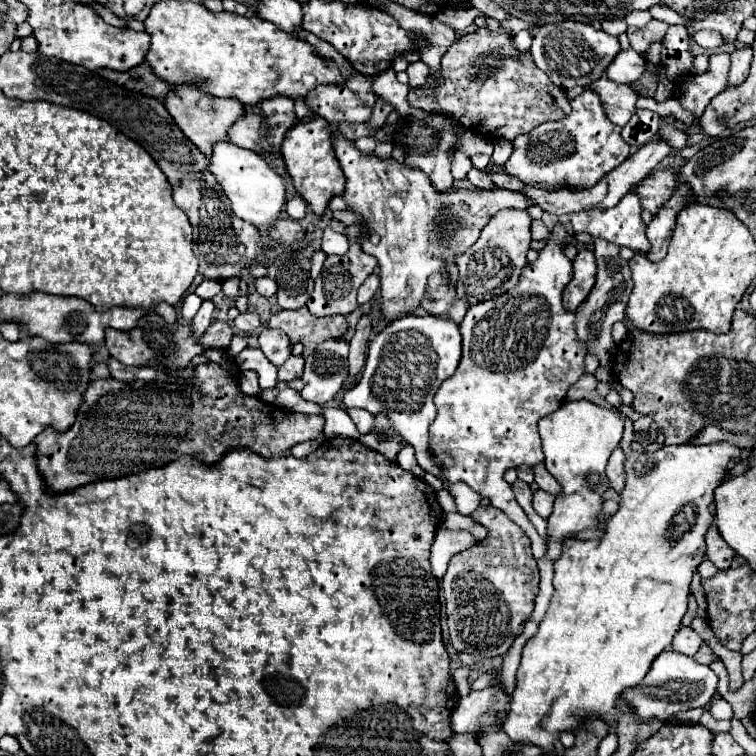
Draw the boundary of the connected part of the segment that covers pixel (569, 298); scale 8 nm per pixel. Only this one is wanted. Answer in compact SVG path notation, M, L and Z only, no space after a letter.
M581 248L577 252L577 258L573 260L573 270L575 270L575 276L563 290L563 306L567 310L577 310L595 284L597 264L595 264L593 250Z

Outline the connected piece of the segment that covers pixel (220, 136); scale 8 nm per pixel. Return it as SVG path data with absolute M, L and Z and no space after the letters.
M197 82L171 86L171 90L167 92L163 104L165 104L167 112L173 116L173 120L177 122L177 126L181 128L181 132L183 132L203 154L209 154L209 152L211 152L213 142L217 142L217 140L227 140L227 130L231 128L231 124L245 114L245 108L239 104L237 98L217 98L217 96L211 96L209 92L201 90L201 88L197 86Z

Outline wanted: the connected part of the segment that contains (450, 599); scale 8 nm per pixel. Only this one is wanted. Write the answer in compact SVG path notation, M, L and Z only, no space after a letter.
M479 506L471 514L479 524L489 526L489 536L475 544L473 548L453 556L449 568L443 576L445 602L447 602L447 622L449 622L449 640L457 652L497 658L507 654L513 640L523 632L521 624L525 624L533 612L533 600L539 590L539 572L535 558L531 554L531 542L525 532L511 522L501 510L493 506Z

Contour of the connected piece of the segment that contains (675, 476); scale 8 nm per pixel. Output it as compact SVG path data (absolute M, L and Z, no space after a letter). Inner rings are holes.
M711 442L711 444L681 444L681 446L663 446L657 452L637 452L637 450L629 450L629 454L625 456L625 488L621 492L621 502L619 502L619 510L605 520L603 524L603 538L597 540L565 540L565 552L561 552L561 556L555 560L555 578L553 578L553 598L549 602L547 614L539 624L539 632L525 644L523 648L523 656L521 656L521 666L517 672L517 688L513 692L513 702L511 702L511 710L509 716L503 724L503 730L507 732L507 736L513 742L531 742L535 746L541 746L545 750L545 754L553 752L553 742L559 740L559 734L563 730L573 732L581 720L585 716L597 714L597 716L607 716L613 706L617 704L621 692L625 688L633 688L639 684L639 680L643 680L643 676L647 674L651 662L671 646L671 640L675 636L675 632L681 626L681 618L687 612L687 602L689 602L689 592L691 592L691 578L695 574L695 570L699 568L699 564L705 558L705 532L709 530L709 526L713 524L713 512L709 510L709 506L713 504L713 490L725 482L727 472L733 468L733 464L739 460L741 456L741 448L729 444L729 442ZM675 520L677 520L677 528L679 532L683 532L679 538L675 538Z

